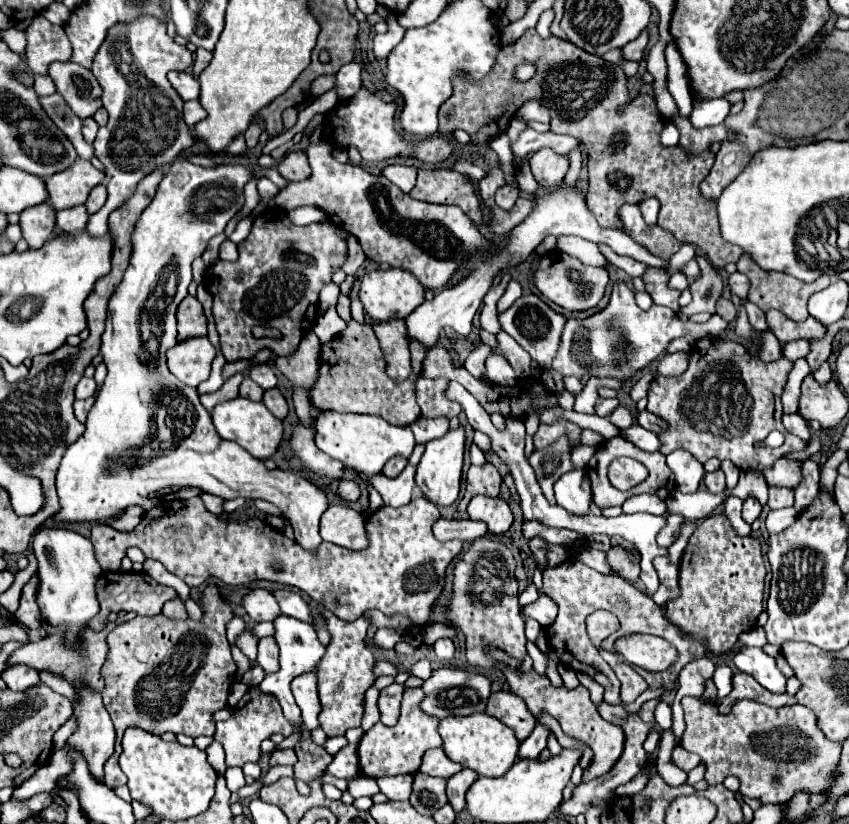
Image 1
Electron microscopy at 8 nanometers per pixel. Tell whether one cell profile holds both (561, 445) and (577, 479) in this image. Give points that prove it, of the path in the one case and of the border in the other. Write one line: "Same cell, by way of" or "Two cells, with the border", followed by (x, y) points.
Two cells, with the border (556, 505), (555, 492), (553, 489), (554, 482), (556, 482), (556, 480), (560, 476), (562, 476), (562, 474), (565, 474), (566, 472), (575, 469)

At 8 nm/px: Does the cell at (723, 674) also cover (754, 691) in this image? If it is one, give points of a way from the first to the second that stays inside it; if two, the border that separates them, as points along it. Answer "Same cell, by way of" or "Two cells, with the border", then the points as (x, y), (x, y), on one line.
Two cells, with the border (717, 700), (725, 698), (731, 692), (732, 678), (734, 676), (735, 670)

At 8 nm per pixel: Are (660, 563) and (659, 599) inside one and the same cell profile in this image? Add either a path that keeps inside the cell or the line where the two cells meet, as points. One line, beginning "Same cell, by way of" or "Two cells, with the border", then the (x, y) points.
Two cells, with the border (661, 585), (664, 585), (668, 588), (675, 588), (677, 585), (679, 585)

